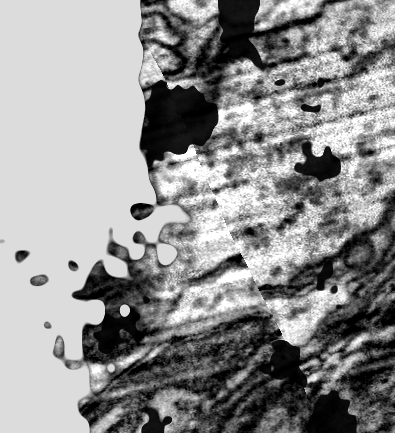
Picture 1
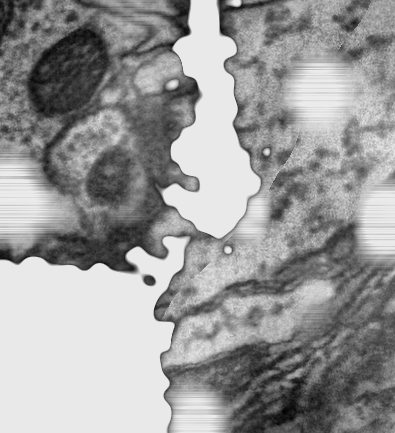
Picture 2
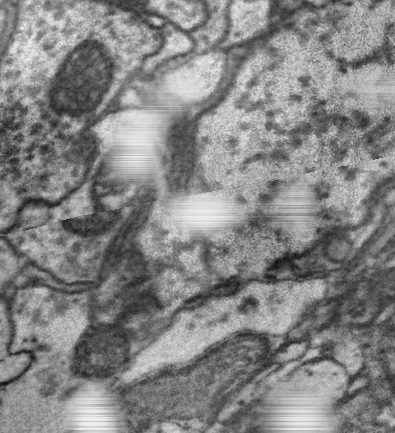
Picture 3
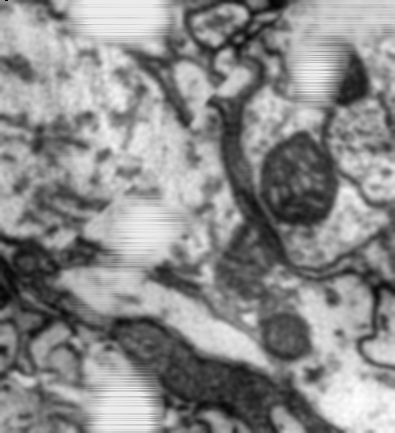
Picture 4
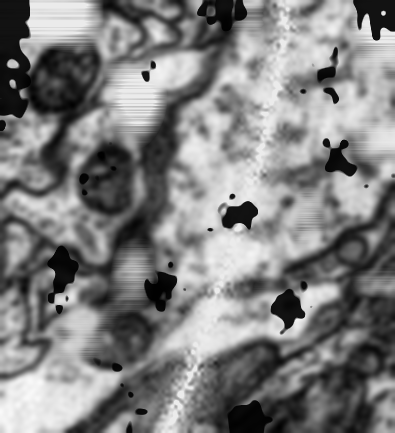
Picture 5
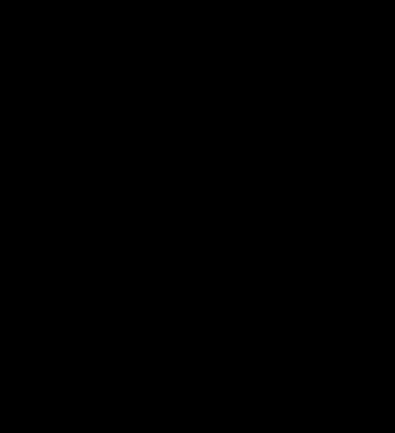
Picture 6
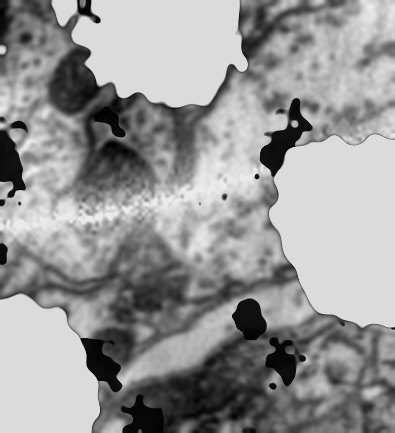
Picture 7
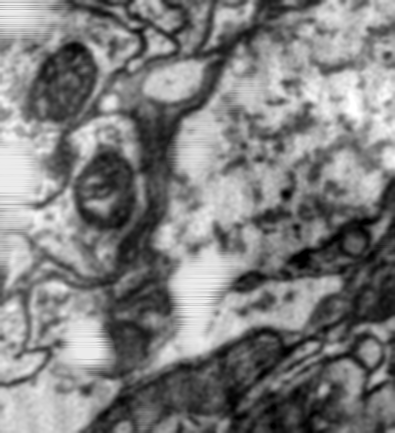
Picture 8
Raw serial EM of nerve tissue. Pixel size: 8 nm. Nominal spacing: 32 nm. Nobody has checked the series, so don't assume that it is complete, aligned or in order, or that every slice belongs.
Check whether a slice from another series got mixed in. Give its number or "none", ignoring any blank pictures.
none

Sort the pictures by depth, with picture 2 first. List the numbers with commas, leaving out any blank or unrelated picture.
2, 1, 5, 8, 3, 4, 7

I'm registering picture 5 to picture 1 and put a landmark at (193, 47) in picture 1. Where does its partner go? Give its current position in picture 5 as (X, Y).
(188, 20)

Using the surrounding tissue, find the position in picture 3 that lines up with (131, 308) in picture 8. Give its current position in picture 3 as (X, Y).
(113, 312)

